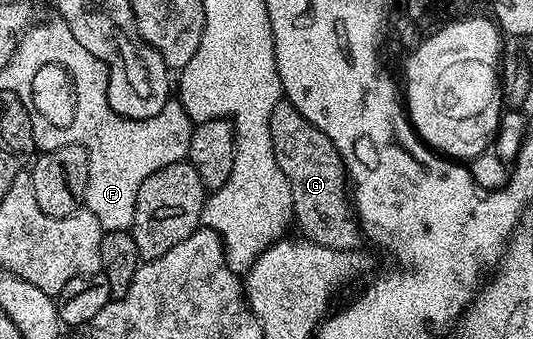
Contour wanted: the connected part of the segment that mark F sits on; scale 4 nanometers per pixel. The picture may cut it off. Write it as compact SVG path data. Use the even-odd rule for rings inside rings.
M82 48L81 56L83 56L81 80L87 86L87 94L85 94L85 86L83 86L83 90L76 94L74 116L71 119L70 126L67 128L55 127L42 113L30 109L33 140L42 151L56 150L58 146L67 146L70 143L84 146L89 157L89 179L83 199L84 209L90 210L95 215L99 220L102 231L129 230L133 225L135 200L143 180L147 180L147 176L151 176L167 164L175 164L188 159L189 145L191 144L195 123L182 108L180 101L177 100L166 102L165 107L159 112L155 112L150 118L124 118L122 114L116 114L109 106L109 97L107 96L109 69L98 58L91 56L91 52L87 52L87 48ZM109 166L137 166L137 170L109 170Z

